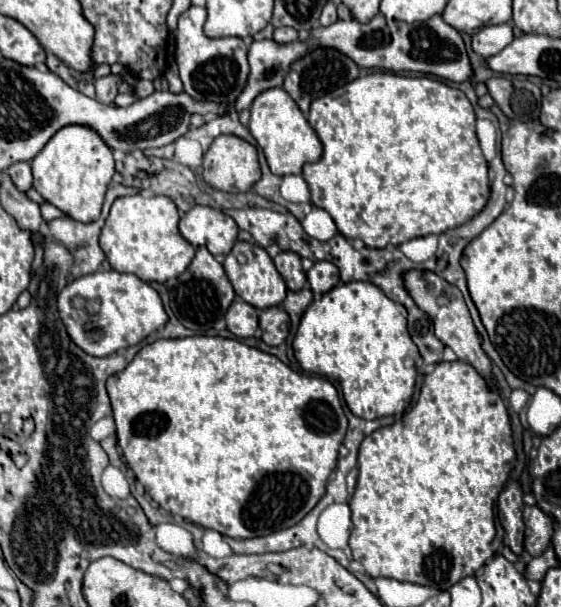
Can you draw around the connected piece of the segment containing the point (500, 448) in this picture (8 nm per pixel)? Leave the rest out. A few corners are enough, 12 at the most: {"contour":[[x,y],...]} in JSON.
{"contour":[[463,361],[367,435],[373,579],[449,591],[497,553],[507,407]]}

